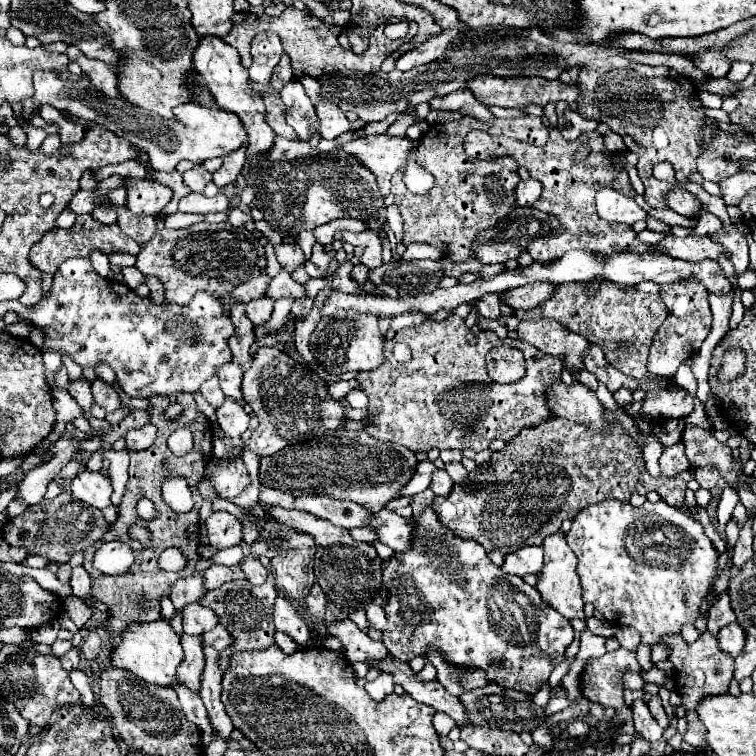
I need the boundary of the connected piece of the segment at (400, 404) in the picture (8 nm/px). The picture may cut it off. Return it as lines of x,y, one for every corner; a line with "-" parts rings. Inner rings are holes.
451,315
451,317
447,317
445,321
435,321
433,317
429,317
422,325
416,327
406,327
401,329
401,331
397,331
396,336
392,340
385,341
385,359
383,359
383,363
381,363
381,367
377,367
377,369
373,369
373,371
361,371
359,375
357,375
357,379
359,379
359,383
361,383
361,387
363,387
363,391
367,393
367,397
369,397
369,409
377,409
379,411
379,417
377,419
373,419
373,425
369,427
369,435
373,435
375,439
379,439
379,441
389,441
389,443
397,443
397,445
403,445
403,447
409,447
411,451
415,451
415,453
419,453
419,451
431,451
433,447
437,447
437,449
459,449
459,451
463,451
463,449
473,449
473,451
485,451
485,449
489,449
489,443
497,437
497,439
503,439
505,443
509,443
515,435
519,435
519,431
521,429
525,429
525,427
539,427
541,423
545,423
545,419
551,419
553,417
553,411
549,411
549,403
547,403
547,399
545,399
545,389
549,387
549,385
553,385
553,383
559,383
561,381
561,369
563,369
563,365
561,365
561,361
557,359
557,357
553,357
553,355
545,355
543,351
537,351
537,347
522,342
519,339
511,339
509,337
501,340
499,339
495,333
491,331
480,331
477,337
473,337
473,333
471,333
471,329
465,329
465,321
461,319
461,317
457,317
457,315
-
397,342
410,342
410,349
412,349
412,357
411,361
407,361
407,363
401,363
401,361
395,361
395,357
393,357
393,346
-
510,344
511,347
515,347
521,350
524,354
526,360
526,375
519,381
519,383
511,383
511,385
501,385
501,383
495,383
491,377
489,377
489,373
487,373
487,365
485,365
486,355
492,348
492,345

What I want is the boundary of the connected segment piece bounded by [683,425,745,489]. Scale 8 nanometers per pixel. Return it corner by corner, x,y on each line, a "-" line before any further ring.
695,425
685,427
683,445
691,467
717,467
721,477
737,489
739,479
745,475
745,471
741,459
735,459
727,445
717,443
709,431

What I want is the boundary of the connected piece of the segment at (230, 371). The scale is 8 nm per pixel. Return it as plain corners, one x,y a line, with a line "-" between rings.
225,363
217,369
217,377
219,377
219,385
221,391
235,399
235,401
243,401
243,393
241,393
241,377
243,377
243,369
239,365
233,363

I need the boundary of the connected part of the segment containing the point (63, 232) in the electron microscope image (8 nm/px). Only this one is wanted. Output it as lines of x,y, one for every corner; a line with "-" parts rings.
85,213
85,215
79,215
73,229
51,229
43,235
43,239
39,243
35,243
29,251
29,263
33,263
33,267
37,267
41,273
57,273
57,267
65,261
65,259
71,259
71,257
89,257
95,249
99,249
101,253
105,255
111,255
111,253
131,253
131,255
137,255
137,251
141,251
141,247
131,239
127,237
119,225
103,225
99,221
93,219
91,213

